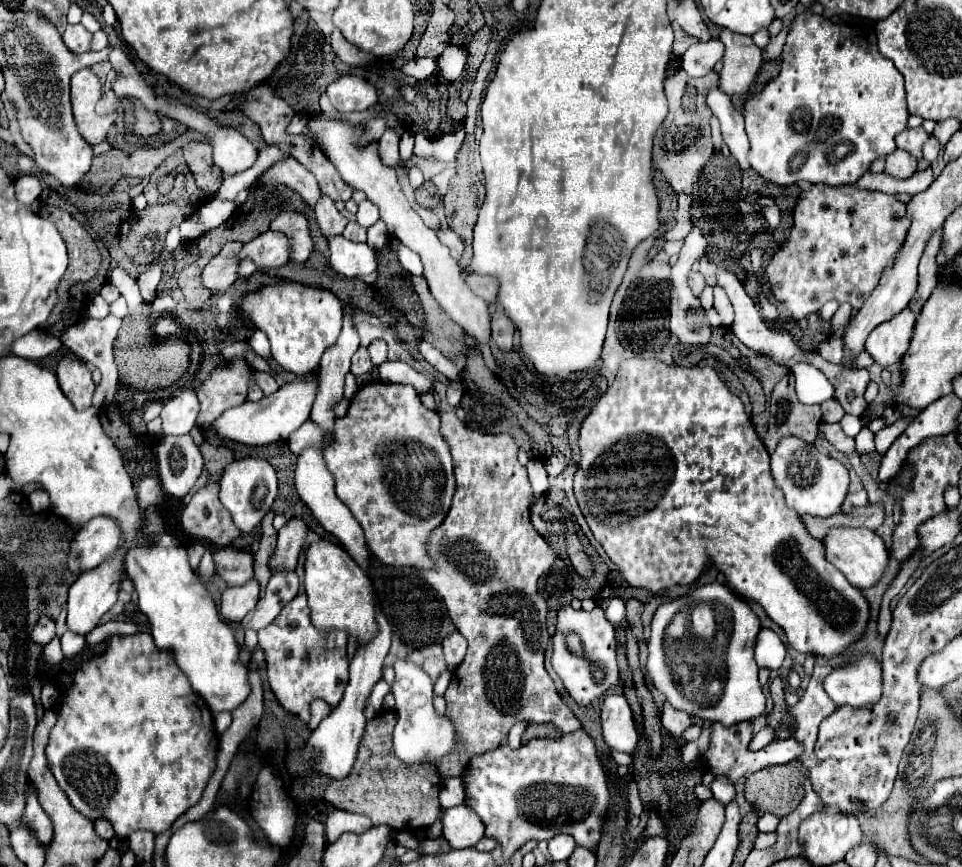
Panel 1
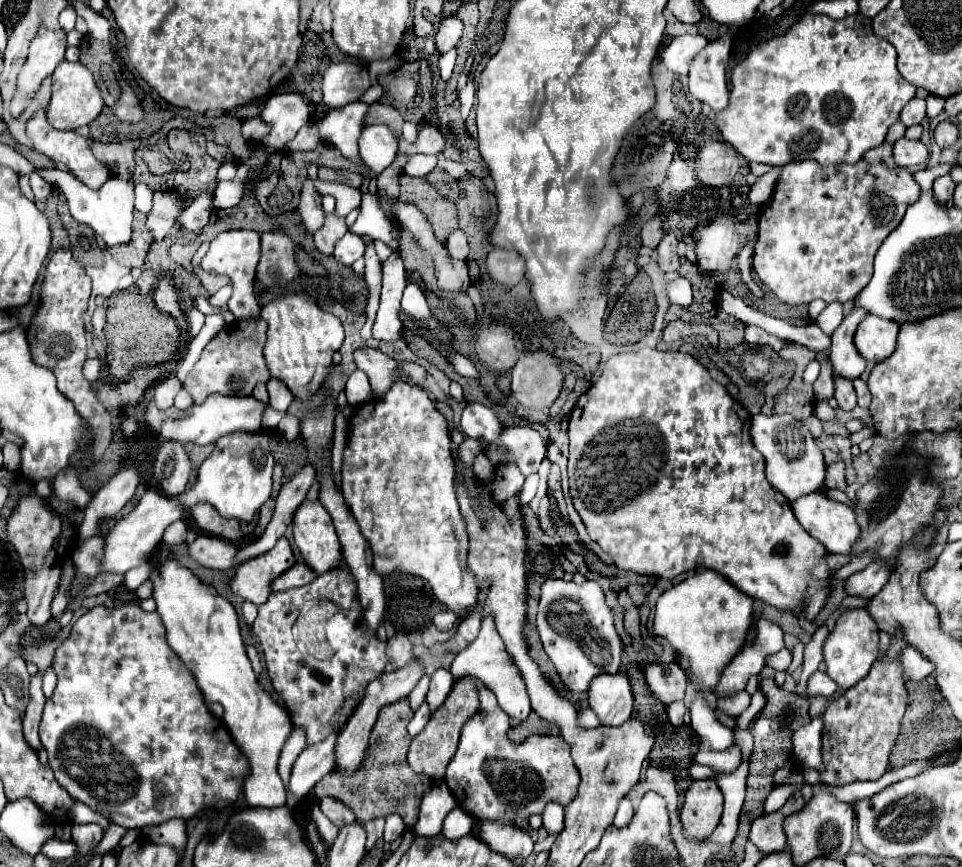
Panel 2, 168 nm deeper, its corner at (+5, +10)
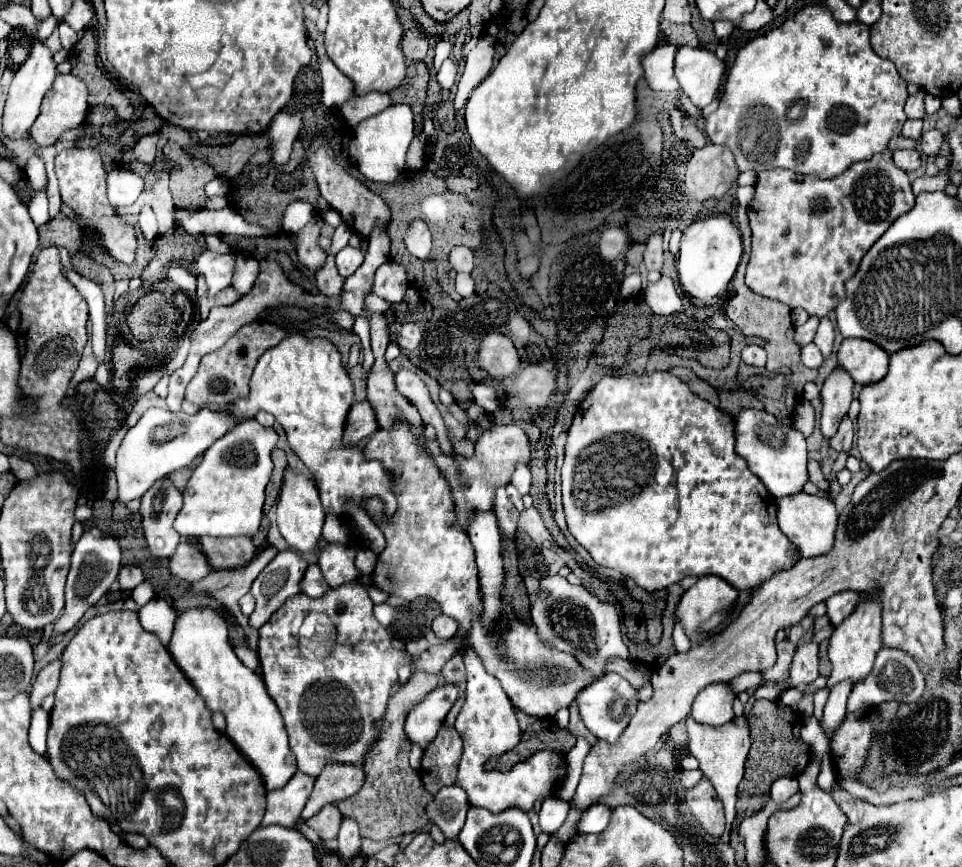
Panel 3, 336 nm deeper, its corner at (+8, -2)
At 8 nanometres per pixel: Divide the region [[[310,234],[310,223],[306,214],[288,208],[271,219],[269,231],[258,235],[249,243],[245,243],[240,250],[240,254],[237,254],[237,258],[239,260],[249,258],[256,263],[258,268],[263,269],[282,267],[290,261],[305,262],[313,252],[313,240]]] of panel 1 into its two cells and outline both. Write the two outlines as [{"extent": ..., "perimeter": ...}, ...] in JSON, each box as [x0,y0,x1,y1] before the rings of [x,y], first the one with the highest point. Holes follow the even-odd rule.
[{"extent":[269,209,313,262],"perimeter":[[[296,209],[282,210],[271,219],[269,230],[284,233],[290,239],[292,262],[305,262],[313,252],[310,223],[306,214]]]},{"extent":[237,231,291,268],"perimeter":[[[266,231],[245,243],[237,258],[249,258],[258,268],[278,268],[291,261],[290,239],[281,232]]]}]

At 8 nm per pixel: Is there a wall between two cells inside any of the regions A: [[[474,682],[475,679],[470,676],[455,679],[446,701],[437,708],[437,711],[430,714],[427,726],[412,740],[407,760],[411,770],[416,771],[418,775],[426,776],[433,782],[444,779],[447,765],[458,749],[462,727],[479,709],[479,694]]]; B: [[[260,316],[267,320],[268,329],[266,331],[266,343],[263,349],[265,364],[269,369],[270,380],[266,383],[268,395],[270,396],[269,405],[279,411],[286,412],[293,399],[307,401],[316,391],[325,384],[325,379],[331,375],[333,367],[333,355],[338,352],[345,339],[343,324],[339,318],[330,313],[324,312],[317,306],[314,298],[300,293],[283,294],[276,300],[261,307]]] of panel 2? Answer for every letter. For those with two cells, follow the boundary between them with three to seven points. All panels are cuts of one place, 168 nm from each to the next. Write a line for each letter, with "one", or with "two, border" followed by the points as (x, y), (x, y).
A: one
B: two, border (270, 378), (278, 379), (294, 398)

